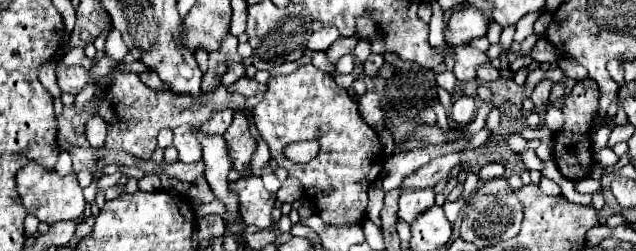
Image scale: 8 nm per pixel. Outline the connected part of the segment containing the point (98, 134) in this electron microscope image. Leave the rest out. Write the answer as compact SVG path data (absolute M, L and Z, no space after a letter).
M99 118L87 120L87 140L91 140L93 146L101 146L103 144L105 130L107 130L107 124L101 122Z

